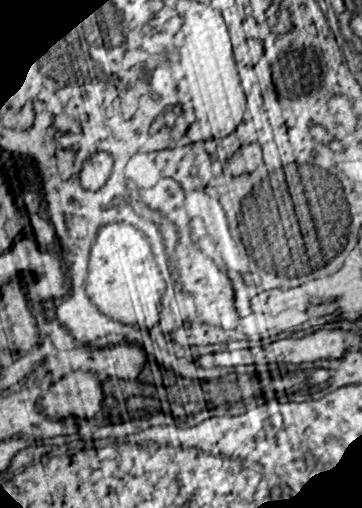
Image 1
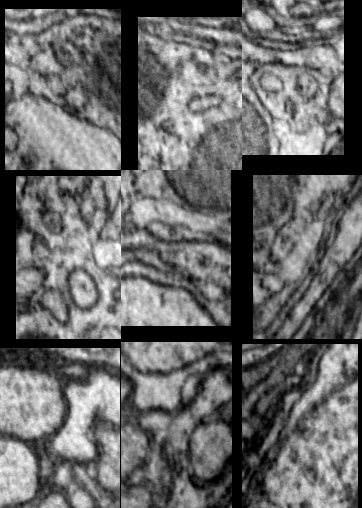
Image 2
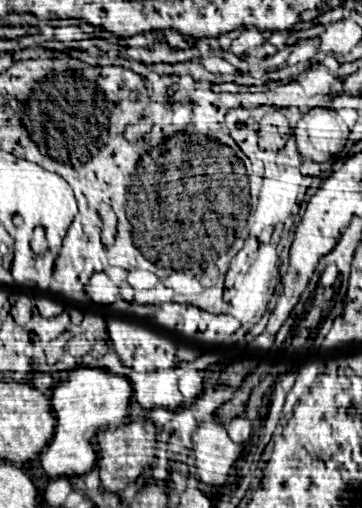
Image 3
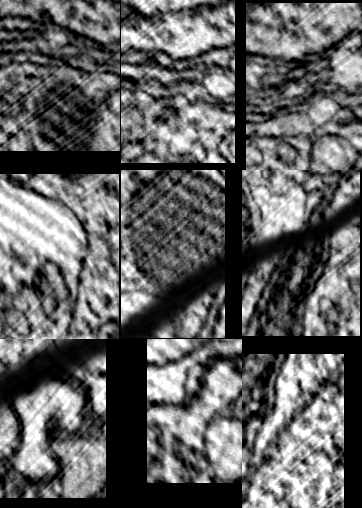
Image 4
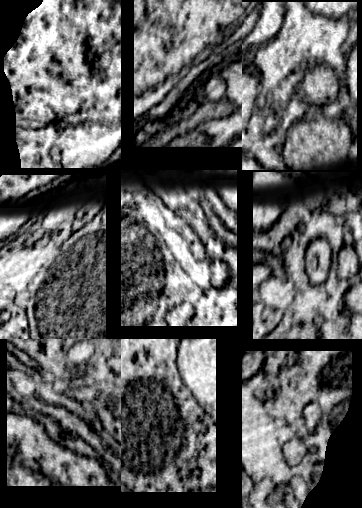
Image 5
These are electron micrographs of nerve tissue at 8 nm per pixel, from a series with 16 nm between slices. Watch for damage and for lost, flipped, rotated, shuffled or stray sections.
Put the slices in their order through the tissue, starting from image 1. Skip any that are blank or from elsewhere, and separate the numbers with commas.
1, 4, 2, 5, 3

